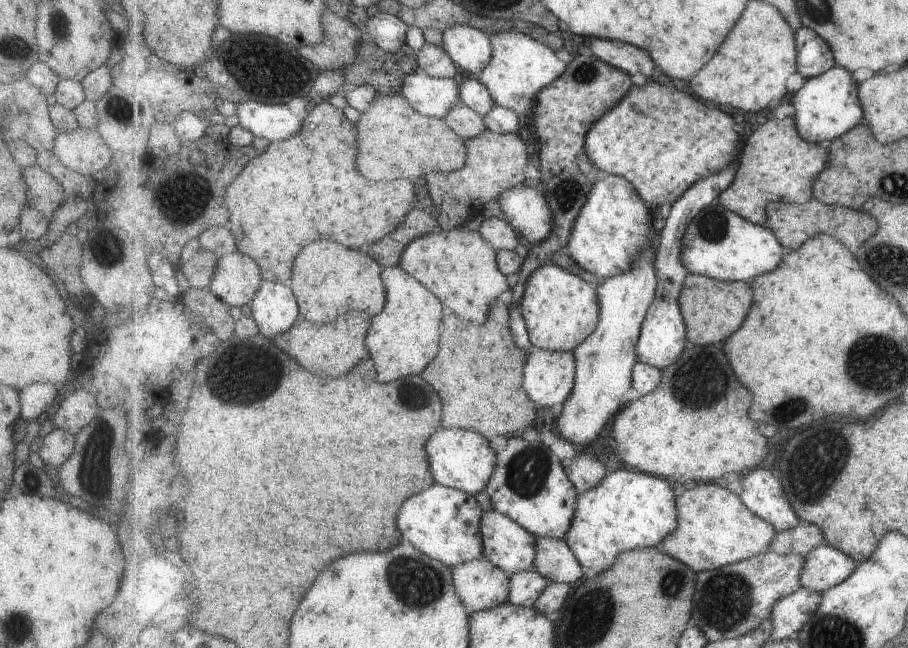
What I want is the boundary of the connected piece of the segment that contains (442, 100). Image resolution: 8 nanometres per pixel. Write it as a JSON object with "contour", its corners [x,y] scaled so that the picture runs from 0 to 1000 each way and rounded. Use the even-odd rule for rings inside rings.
{"contour":[[[468,111],[445,120],[442,145],[464,174],[490,184],[508,159],[508,119],[476,119]]]}

